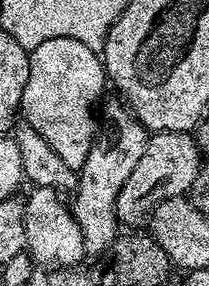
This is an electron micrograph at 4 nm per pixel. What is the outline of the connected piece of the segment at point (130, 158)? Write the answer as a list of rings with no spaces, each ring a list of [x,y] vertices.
[[[114,99],[107,102],[105,100],[102,105],[102,130],[96,135],[85,166],[78,171],[73,194],[75,196],[73,202],[71,201],[71,213],[82,232],[83,250],[88,257],[99,256],[105,251],[108,253],[114,245],[119,234],[119,221],[115,213],[116,199],[145,152],[149,137],[147,129],[132,115],[130,109],[120,99]]]

